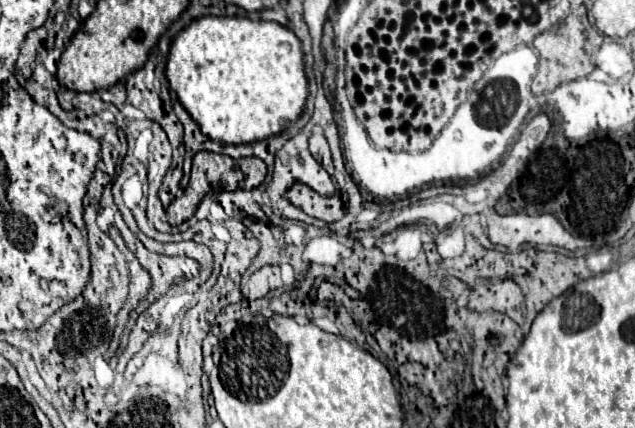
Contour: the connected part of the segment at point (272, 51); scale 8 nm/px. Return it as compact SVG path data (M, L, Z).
M203 16L199 20L193 20L187 28L183 28L177 38L173 40L171 48L169 48L169 56L167 56L167 68L165 68L167 80L171 90L177 94L179 102L183 104L183 108L191 114L191 118L199 124L201 132L205 136L209 136L215 142L221 144L251 144L269 136L275 136L279 132L283 132L283 128L297 120L305 108L305 100L307 100L307 78L305 78L305 70L303 70L303 52L301 52L301 42L299 38L285 26L277 24L277 22L263 22L263 20L249 20L249 18L239 18L239 16Z

